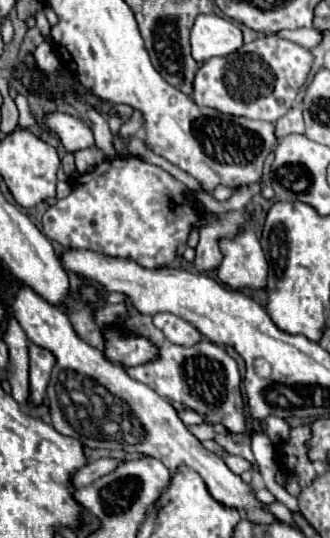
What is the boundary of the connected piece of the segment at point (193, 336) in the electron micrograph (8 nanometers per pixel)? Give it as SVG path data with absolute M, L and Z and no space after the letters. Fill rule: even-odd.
M165 313L155 315L153 323L155 323L155 327L159 327L165 333L165 337L171 343L177 343L177 345L193 345L203 339L203 335L189 321L177 317L177 315L165 315Z

